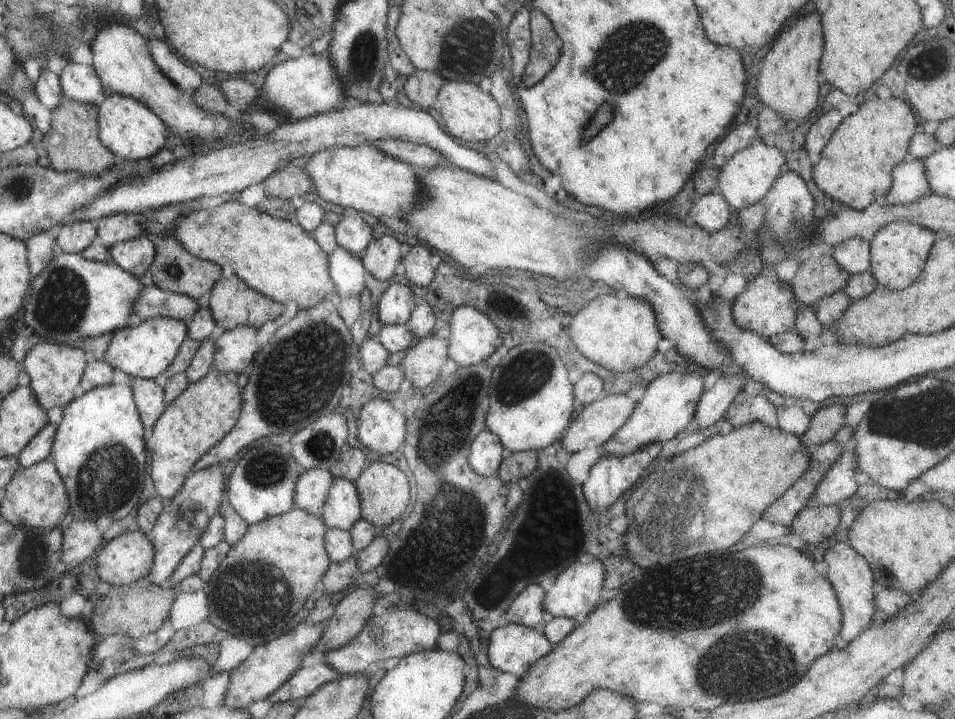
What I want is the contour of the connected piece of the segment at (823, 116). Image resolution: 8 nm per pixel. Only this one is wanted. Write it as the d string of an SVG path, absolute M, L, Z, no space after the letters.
M831 108L827 112L822 112L805 133L802 148L805 149L813 164L819 160L819 152L825 148L825 144L829 142L829 137L833 136L841 118L843 116L839 111L836 108Z

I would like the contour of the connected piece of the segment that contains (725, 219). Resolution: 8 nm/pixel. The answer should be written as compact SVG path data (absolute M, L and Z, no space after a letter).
M714 191L695 199L689 208L687 219L703 232L717 232L725 224L732 222L734 214L725 198Z

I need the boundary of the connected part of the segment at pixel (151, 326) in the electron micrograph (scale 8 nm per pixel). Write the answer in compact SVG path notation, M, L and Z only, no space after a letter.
M200 301L197 312L191 317L191 322L185 325L182 320L173 320L169 317L148 318L137 326L126 325L113 331L113 336L103 354L102 361L111 368L121 370L128 377L141 379L155 378L163 372L177 354L177 349L185 337L201 342L208 338L215 323L209 314L209 309L204 301Z

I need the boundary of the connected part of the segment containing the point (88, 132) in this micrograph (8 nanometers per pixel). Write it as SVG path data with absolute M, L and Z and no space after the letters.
M59 98L57 108L50 111L49 130L41 138L45 147L49 167L57 172L77 172L83 176L97 176L107 168L113 168L117 158L111 154L97 138L96 104L93 102L75 102Z

